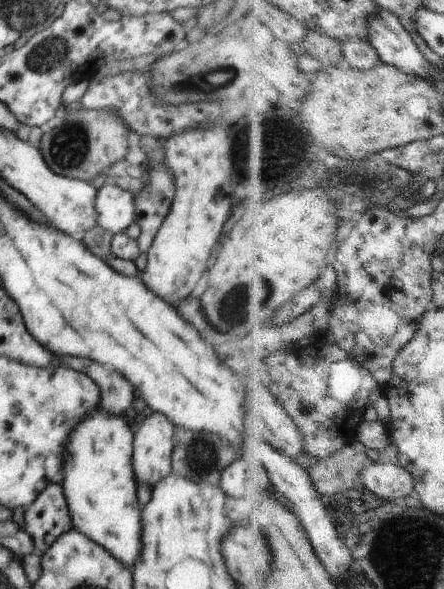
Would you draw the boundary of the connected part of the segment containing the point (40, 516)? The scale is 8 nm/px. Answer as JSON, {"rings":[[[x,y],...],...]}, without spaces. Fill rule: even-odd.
{"rings":[[[58,480],[53,481],[37,496],[24,511],[24,530],[34,541],[34,549],[39,554],[72,527],[72,519]]]}

